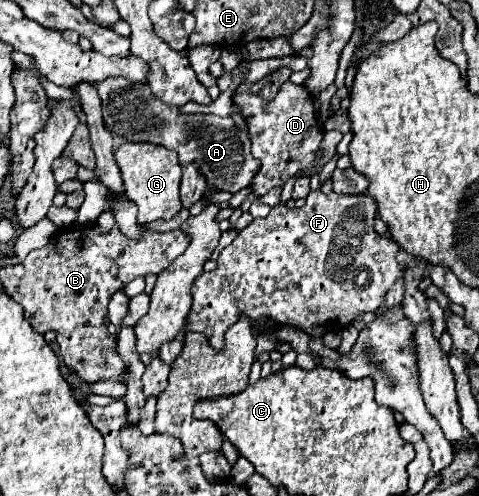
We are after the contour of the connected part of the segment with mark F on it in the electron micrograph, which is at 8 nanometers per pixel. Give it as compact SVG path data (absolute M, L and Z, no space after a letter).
M311 191L301 209L273 207L269 217L253 219L249 227L237 233L235 241L227 245L219 259L217 269L201 273L193 283L193 307L187 321L187 331L203 333L215 351L225 347L225 331L241 317L249 317L251 327L271 321L273 327L293 325L311 337L321 337L319 329L331 331L351 325L359 315L373 313L383 303L387 289L403 273L397 263L399 245L389 237L381 237L373 229L377 217L375 201L369 195L325 195Z

